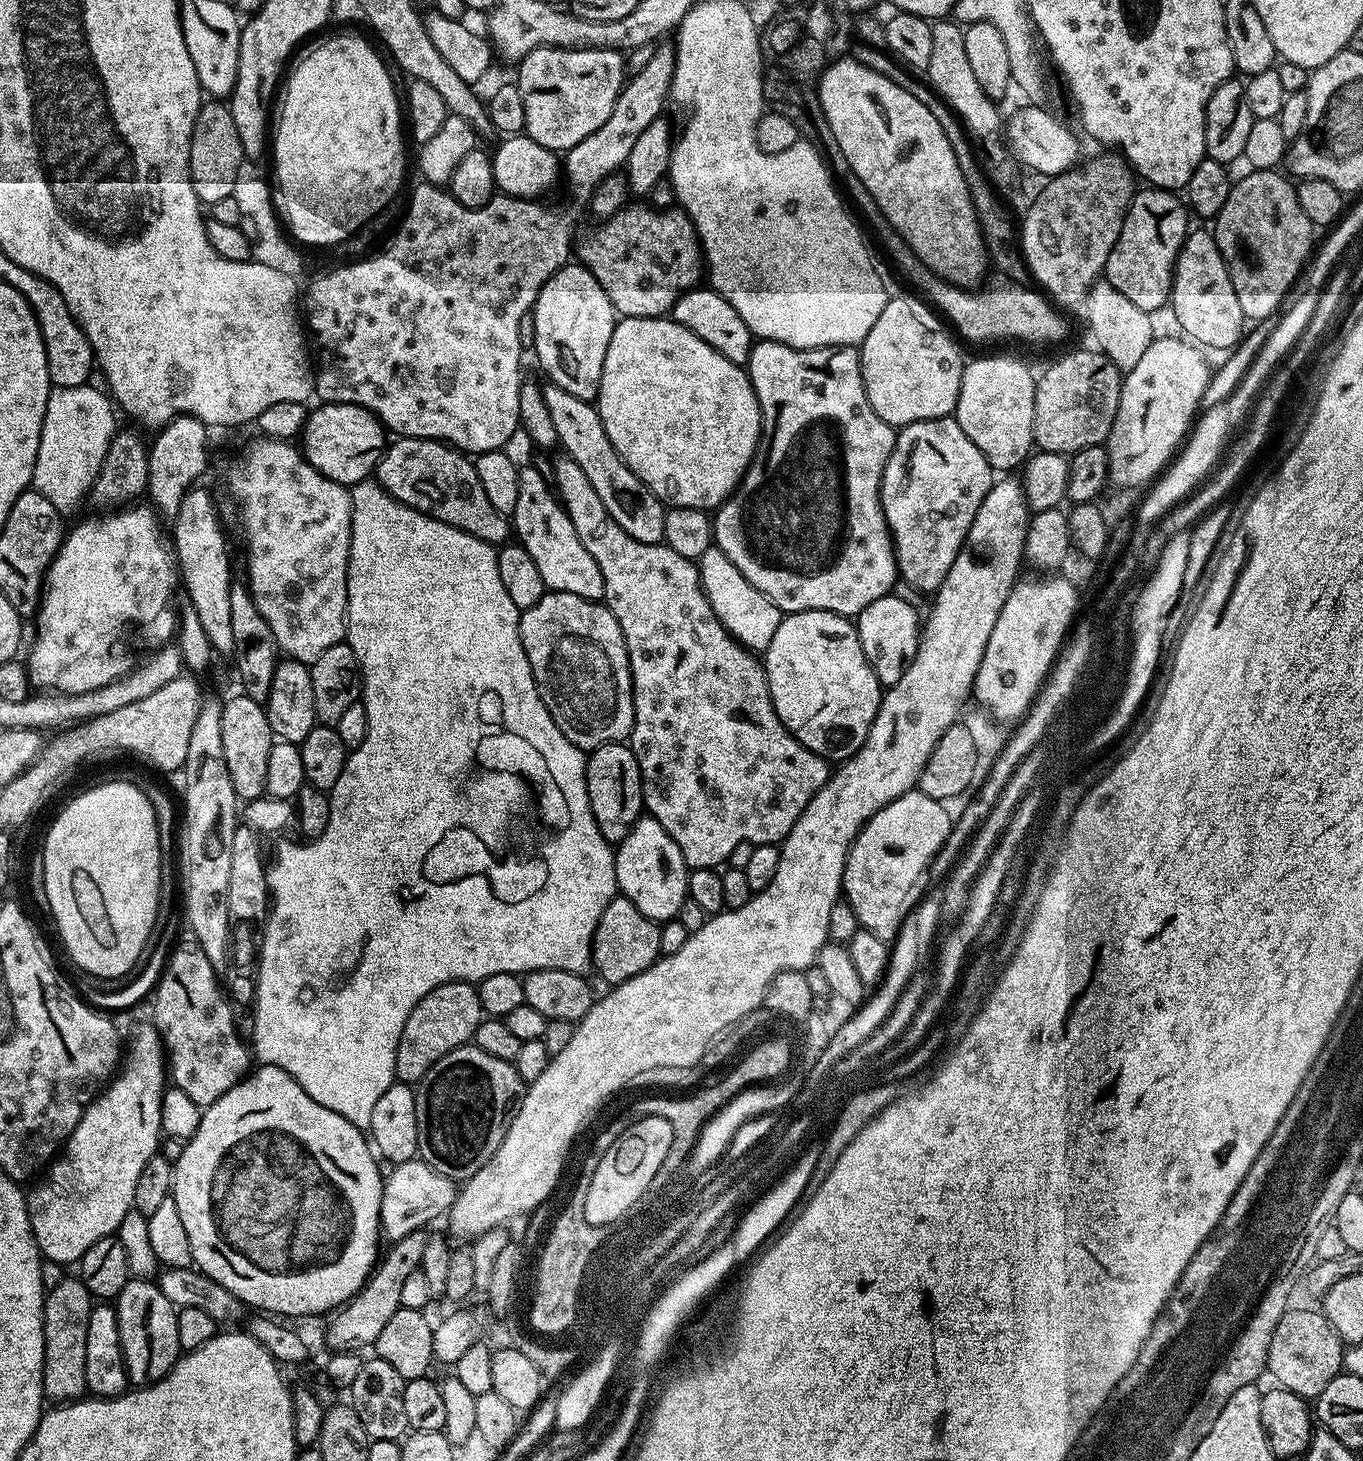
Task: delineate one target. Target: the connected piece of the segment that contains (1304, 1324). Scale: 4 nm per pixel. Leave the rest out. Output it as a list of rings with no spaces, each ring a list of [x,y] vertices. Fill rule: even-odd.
[[[1289,1308],[1274,1334],[1267,1356],[1267,1373],[1279,1387],[1286,1388],[1307,1400],[1320,1396],[1322,1390],[1343,1371],[1345,1345],[1331,1322],[1321,1311]]]

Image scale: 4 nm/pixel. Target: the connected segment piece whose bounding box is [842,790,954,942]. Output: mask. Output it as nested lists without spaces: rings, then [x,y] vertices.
[[[918,790],[902,794],[894,802],[890,802],[878,814],[874,814],[864,823],[863,830],[854,838],[854,842],[848,851],[846,866],[844,867],[844,882],[842,896],[852,908],[852,912],[858,918],[860,927],[870,930],[870,934],[878,934],[878,938],[892,942],[900,935],[900,929],[896,928],[896,917],[899,915],[901,900],[908,891],[909,884],[916,879],[916,874],[923,866],[938,854],[942,842],[950,834],[954,820],[943,803]]]

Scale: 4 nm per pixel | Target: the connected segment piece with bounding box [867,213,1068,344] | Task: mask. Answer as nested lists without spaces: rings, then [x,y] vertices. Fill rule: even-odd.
[[[881,213],[879,216],[871,216],[867,223],[871,224],[873,220],[876,222],[872,228],[875,234],[880,235],[880,240],[884,243],[885,250],[892,255],[893,262],[917,288],[913,289],[951,325],[954,332],[956,327],[955,335],[961,341],[969,340],[972,344],[1008,344],[1011,340],[1021,340],[1024,344],[1060,344],[1067,338],[1068,324],[1060,313],[1063,311],[1043,291],[1035,287],[984,288],[985,286],[973,290],[968,286],[952,284],[949,280],[942,279],[937,272],[929,270]]]

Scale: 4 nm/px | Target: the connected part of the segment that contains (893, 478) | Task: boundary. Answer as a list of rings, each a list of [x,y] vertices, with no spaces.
[[[952,416],[937,420],[923,420],[905,424],[896,433],[896,445],[886,462],[886,470],[880,483],[880,501],[888,528],[892,532],[892,542],[896,550],[896,567],[901,581],[920,592],[935,593],[946,578],[954,558],[958,558],[970,522],[982,506],[982,498],[992,489],[994,470],[986,462],[982,450],[966,438],[962,426]]]

